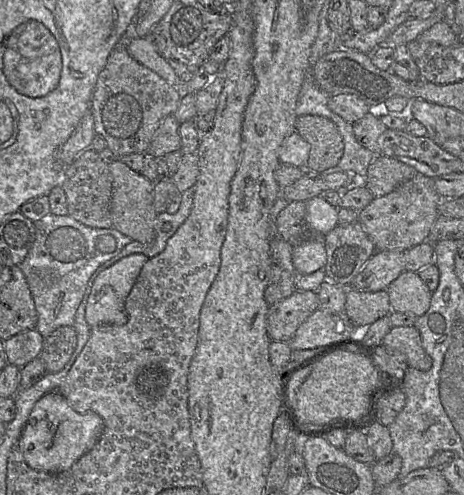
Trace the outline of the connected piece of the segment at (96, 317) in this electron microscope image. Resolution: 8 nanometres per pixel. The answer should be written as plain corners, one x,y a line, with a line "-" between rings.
134,253
122,258
98,275
86,305
86,321
91,328
102,325
124,325
128,321
126,299
148,260
144,254

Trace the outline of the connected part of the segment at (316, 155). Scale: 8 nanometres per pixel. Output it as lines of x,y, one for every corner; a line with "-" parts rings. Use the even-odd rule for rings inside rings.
319,115
299,116
295,131
310,145
307,171
323,172
338,167
344,141
334,122

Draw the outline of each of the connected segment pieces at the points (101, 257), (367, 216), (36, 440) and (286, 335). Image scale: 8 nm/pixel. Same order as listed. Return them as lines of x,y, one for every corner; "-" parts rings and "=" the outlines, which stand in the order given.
49,213
41,219
32,222
35,225
35,240
27,256
18,267
25,276
37,311
35,329
45,339
61,326
74,327
76,311
82,301
92,274
99,266
117,256
133,240
120,233
114,227
108,229
92,228
80,223
68,214
54,215
=
417,174
382,197
375,197
359,211
358,221
374,244
376,251
406,251
428,240
438,216
442,201
435,190
435,178
=
57,391
45,394
34,405
20,436
20,449
33,469
57,473
70,468
90,451
103,431
103,420
95,412
79,414
=
296,289
290,296
269,306
266,316
266,330
271,341
290,342
299,326
319,308
317,291

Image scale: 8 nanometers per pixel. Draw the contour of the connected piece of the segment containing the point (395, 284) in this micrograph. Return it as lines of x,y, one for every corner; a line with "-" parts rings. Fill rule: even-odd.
404,270
387,287
391,311
411,312
423,315
430,306
432,291
418,272

